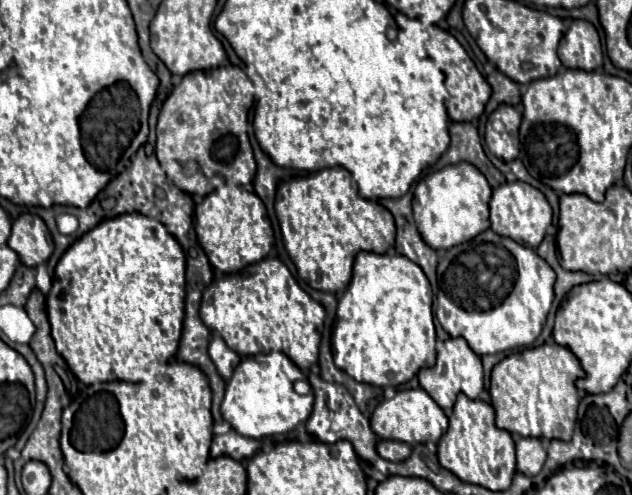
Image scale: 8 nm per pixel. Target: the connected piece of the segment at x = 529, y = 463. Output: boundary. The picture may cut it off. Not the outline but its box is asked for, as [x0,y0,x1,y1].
[516,438,546,476]

